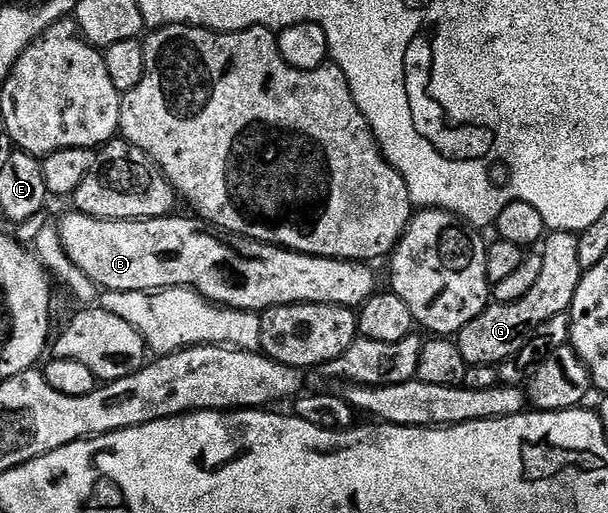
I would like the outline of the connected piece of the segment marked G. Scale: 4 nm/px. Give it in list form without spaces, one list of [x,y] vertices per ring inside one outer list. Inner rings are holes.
[[[550,232],[545,237],[540,252],[544,266],[540,269],[536,286],[532,286],[524,298],[516,298],[516,302],[491,302],[479,316],[468,322],[468,326],[464,326],[464,330],[458,332],[456,343],[467,365],[505,365],[511,358],[517,357],[537,328],[548,322],[548,318],[569,313],[572,298],[576,298],[576,286],[580,286],[584,271],[580,266],[579,251],[580,242],[573,232]]]

